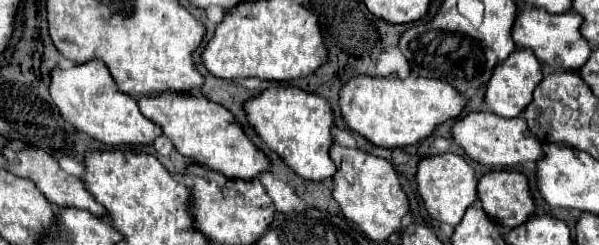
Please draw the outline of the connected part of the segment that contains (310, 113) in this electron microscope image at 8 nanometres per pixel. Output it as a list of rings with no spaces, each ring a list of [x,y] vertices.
[[[270,87],[262,95],[246,101],[244,109],[248,113],[248,121],[262,137],[262,141],[272,151],[276,151],[300,177],[310,181],[324,181],[334,177],[336,165],[328,155],[332,147],[334,113],[324,97],[302,91],[298,87]]]

